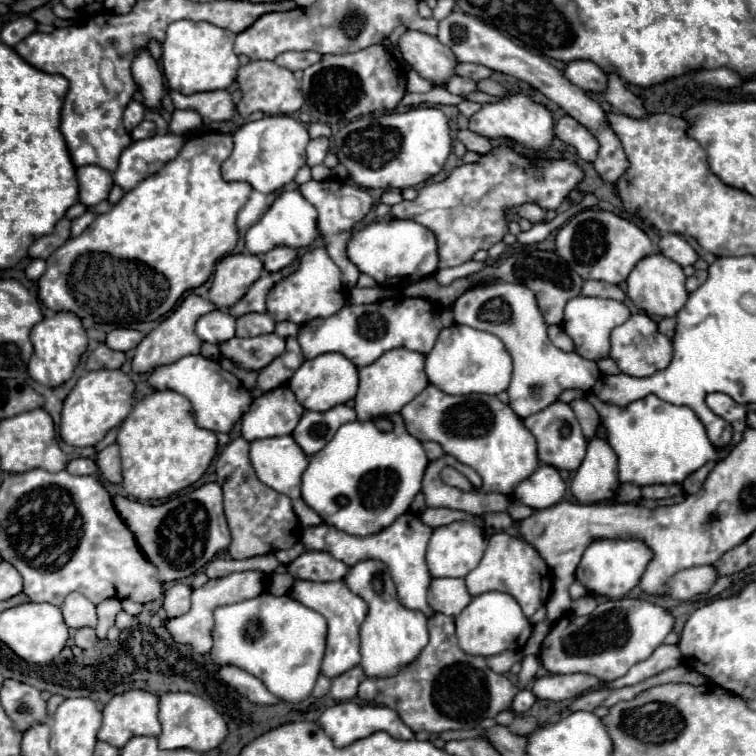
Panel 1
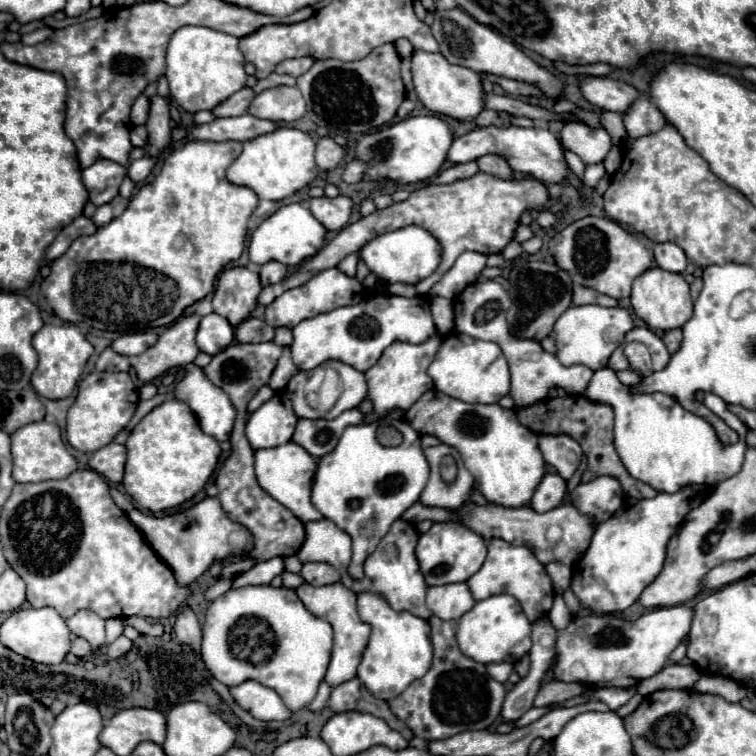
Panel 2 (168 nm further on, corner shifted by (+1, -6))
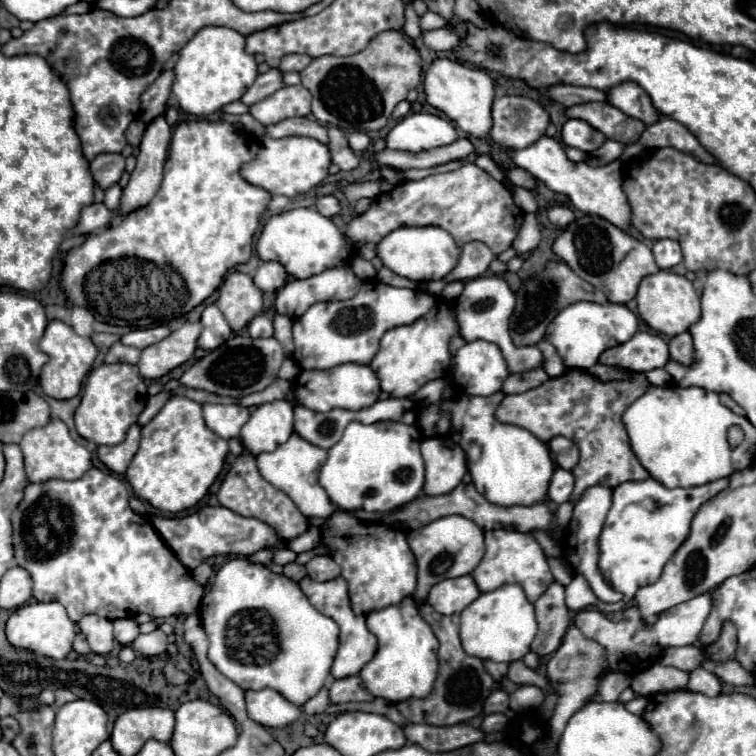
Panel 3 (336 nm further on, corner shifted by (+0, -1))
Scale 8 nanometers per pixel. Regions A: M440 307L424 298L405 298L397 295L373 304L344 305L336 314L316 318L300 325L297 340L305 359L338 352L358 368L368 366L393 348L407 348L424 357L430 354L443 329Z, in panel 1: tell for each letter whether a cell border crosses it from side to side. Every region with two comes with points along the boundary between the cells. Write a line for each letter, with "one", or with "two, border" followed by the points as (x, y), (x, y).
A: one

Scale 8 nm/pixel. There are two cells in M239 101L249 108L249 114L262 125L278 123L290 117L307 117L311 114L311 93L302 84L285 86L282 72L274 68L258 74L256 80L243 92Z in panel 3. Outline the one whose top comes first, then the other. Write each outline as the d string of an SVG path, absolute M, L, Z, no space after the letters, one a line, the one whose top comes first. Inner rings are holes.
M270 68L269 71L256 76L254 83L247 87L239 101L249 108L282 87L285 87L285 83L282 82L282 72L279 68Z
M302 84L282 87L251 105L249 114L264 126L290 117L310 116L311 93Z

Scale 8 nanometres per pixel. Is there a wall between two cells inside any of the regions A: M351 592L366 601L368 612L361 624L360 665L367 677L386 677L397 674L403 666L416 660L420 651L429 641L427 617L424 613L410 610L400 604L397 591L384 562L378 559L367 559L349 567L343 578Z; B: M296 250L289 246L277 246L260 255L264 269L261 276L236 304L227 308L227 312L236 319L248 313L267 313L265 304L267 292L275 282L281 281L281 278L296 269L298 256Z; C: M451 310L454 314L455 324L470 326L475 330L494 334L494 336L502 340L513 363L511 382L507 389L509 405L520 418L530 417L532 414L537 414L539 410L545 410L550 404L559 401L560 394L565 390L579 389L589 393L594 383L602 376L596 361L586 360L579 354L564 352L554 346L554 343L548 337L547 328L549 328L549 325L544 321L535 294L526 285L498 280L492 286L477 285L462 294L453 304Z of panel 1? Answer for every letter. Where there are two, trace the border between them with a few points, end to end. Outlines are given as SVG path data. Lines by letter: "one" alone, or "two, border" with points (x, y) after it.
A: one
B: two, border (295, 262), (277, 271), (264, 270)
C: one

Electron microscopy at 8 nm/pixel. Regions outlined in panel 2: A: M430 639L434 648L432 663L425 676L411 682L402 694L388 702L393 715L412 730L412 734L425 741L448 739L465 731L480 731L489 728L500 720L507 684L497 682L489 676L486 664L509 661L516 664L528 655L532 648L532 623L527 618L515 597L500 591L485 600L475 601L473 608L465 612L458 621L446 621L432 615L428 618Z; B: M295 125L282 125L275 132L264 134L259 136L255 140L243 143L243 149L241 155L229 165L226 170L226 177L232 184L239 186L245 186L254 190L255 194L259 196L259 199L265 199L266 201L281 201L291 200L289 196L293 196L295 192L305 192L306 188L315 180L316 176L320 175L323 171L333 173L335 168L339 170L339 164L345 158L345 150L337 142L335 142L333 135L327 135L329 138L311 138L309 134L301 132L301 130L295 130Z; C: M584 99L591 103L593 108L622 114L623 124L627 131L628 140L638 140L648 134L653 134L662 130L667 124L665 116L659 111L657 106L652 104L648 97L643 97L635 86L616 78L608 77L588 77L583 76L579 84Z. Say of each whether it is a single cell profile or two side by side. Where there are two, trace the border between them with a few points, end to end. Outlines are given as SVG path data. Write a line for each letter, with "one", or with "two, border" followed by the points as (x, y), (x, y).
A: two, border (455, 622), (455, 641), (460, 651), (485, 665)
B: two, border (316, 140), (314, 155), (317, 167), (321, 172)
C: two, border (642, 96), (637, 98), (622, 115)

